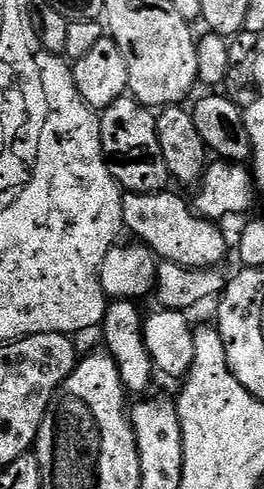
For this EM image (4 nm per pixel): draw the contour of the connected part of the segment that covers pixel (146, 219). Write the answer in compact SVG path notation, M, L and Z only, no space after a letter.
M172 190L162 192L128 192L124 191L121 202L121 214L123 215L123 227L129 233L132 232L134 239L144 248L151 249L160 261L185 266L186 268L219 268L222 260L227 256L227 236L222 232L220 225L213 220L207 220L192 210Z

